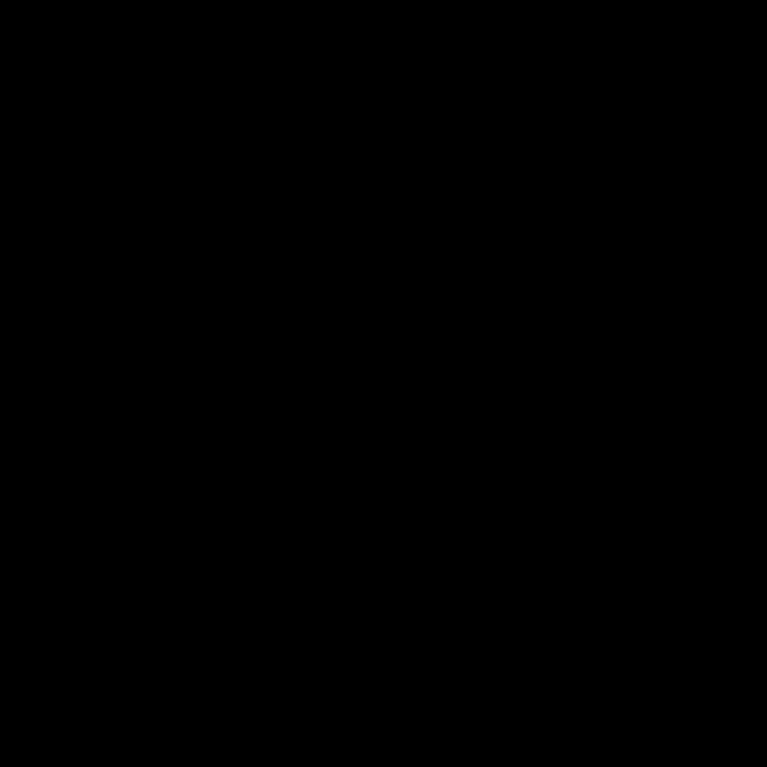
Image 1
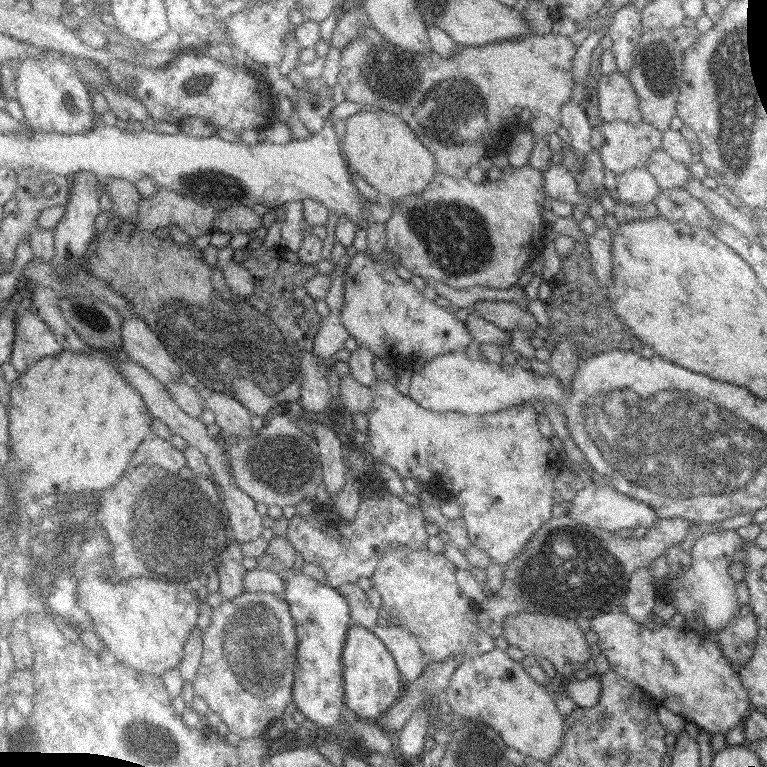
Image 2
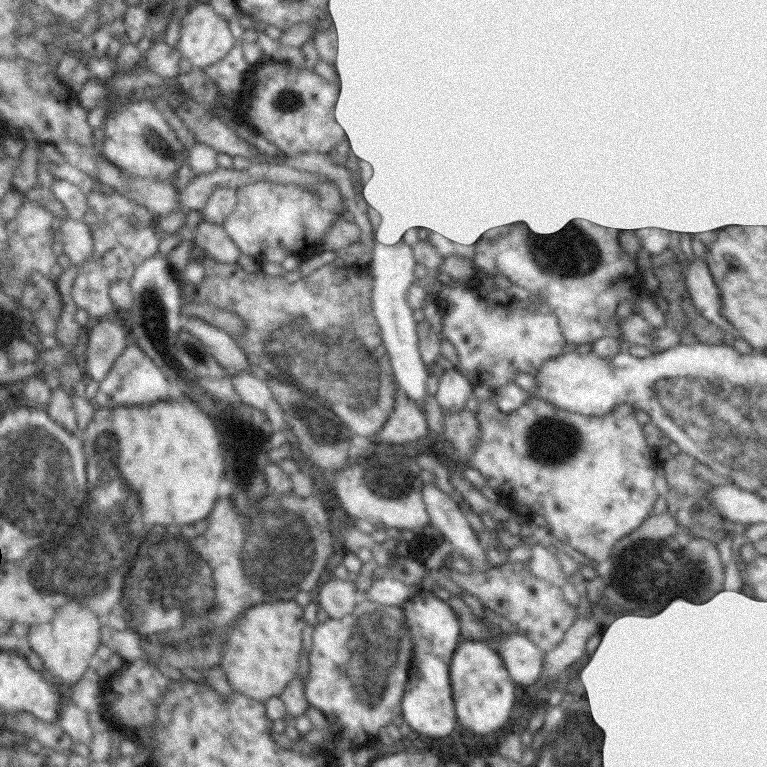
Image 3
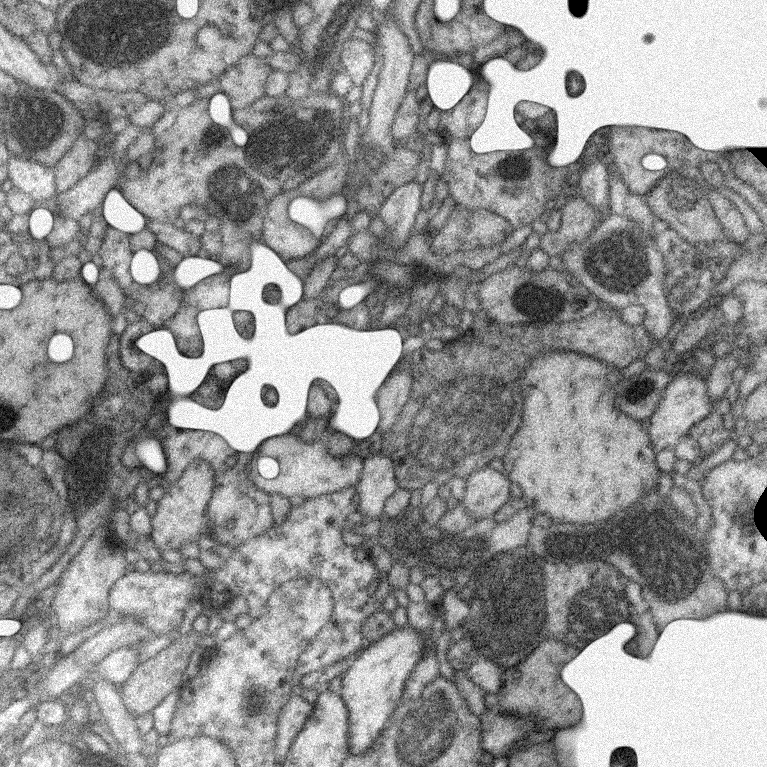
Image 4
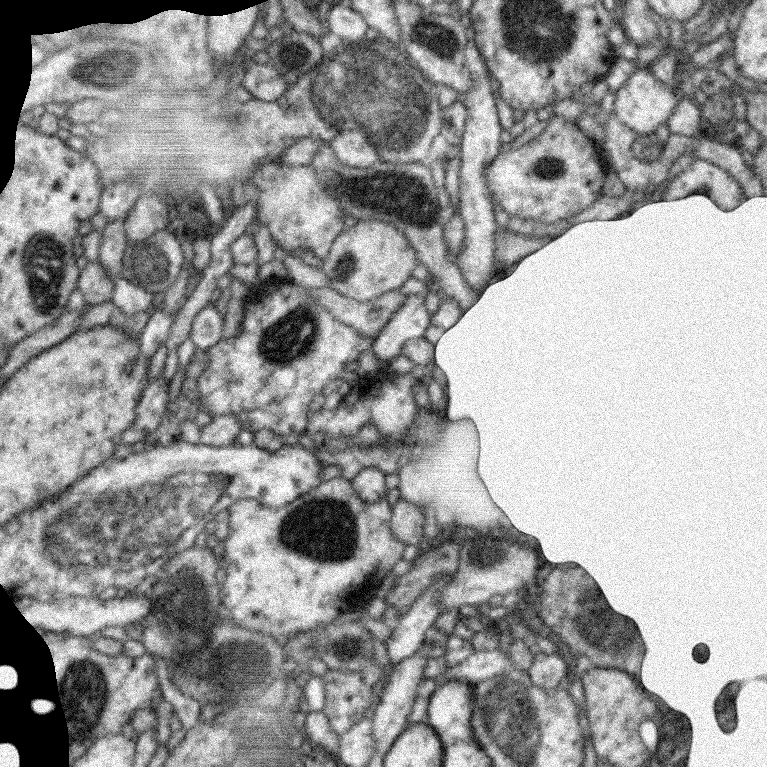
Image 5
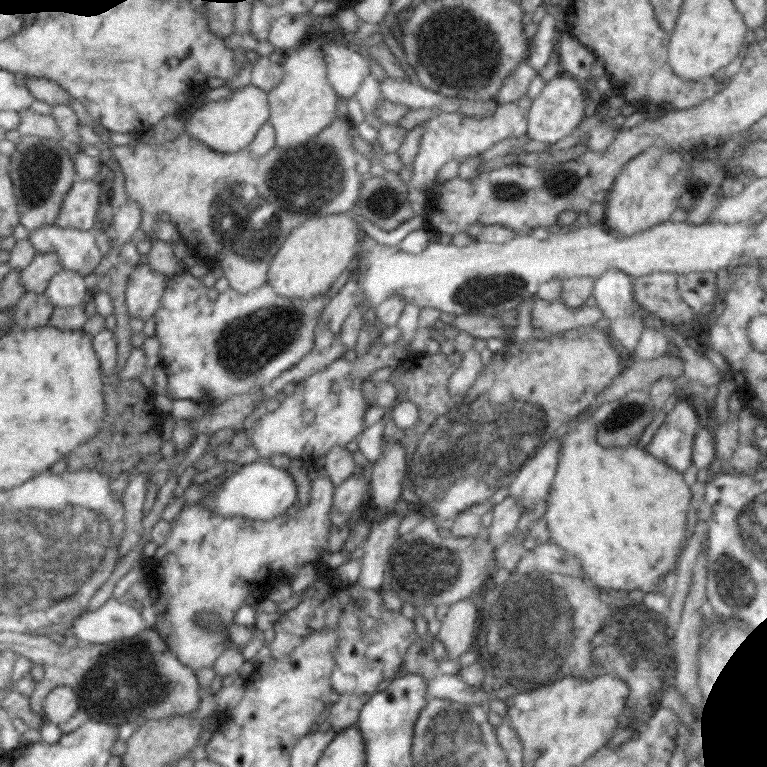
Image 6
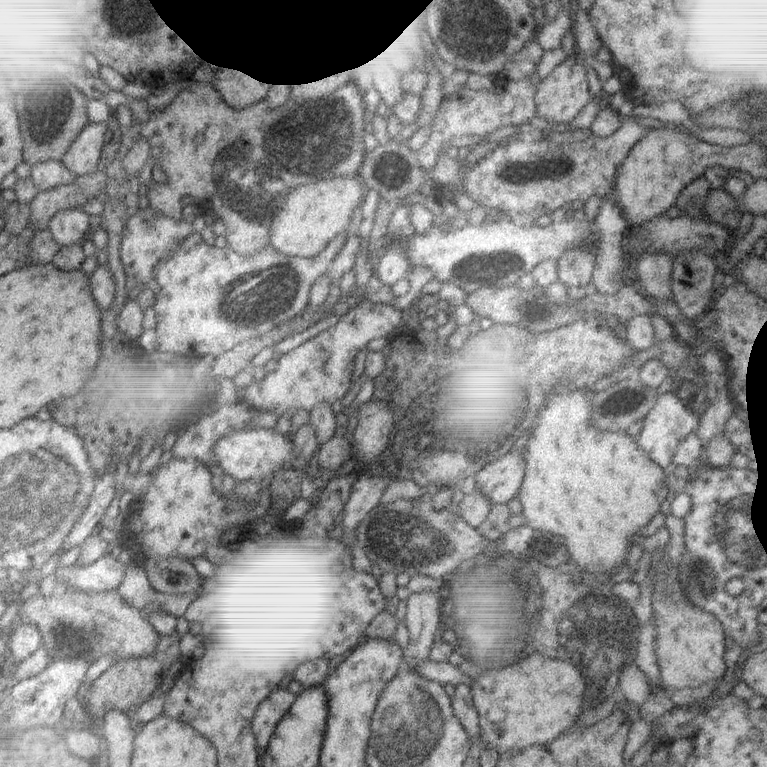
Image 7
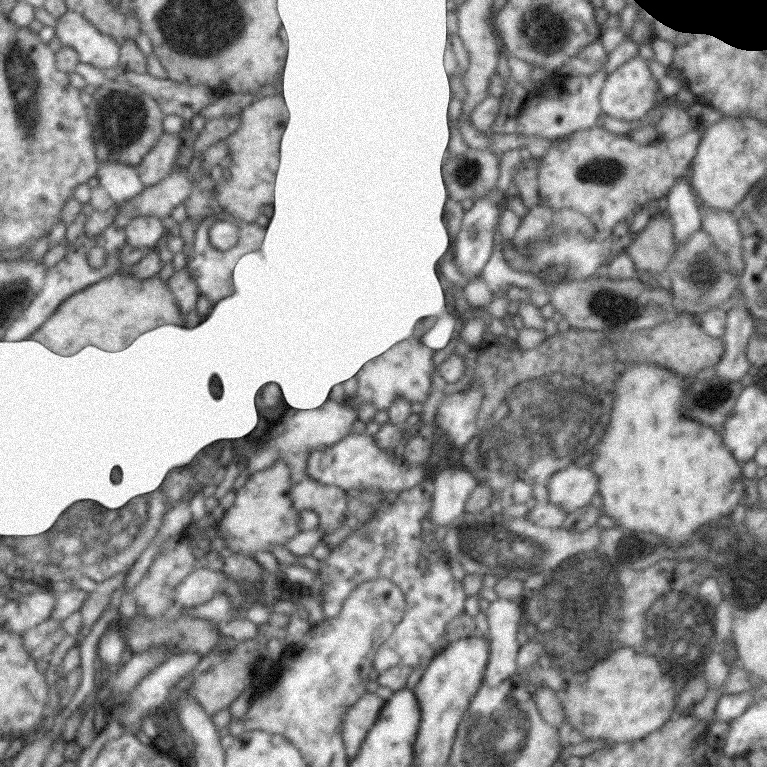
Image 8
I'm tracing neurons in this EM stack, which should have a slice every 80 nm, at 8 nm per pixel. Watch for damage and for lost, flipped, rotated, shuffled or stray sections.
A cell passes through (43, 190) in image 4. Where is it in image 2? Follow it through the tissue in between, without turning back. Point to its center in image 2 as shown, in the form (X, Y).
(624, 147)

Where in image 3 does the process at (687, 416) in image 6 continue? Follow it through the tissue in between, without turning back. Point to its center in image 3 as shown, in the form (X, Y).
(133, 381)

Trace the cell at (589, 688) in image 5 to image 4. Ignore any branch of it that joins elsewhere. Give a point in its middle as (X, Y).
(557, 686)

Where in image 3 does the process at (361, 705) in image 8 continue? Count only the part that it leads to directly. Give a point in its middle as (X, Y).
(523, 660)

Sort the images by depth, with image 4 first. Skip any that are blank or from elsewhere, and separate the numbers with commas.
4, 8, 7, 6, 2, 3, 5

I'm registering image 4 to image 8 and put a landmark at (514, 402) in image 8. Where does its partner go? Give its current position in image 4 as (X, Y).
(434, 402)

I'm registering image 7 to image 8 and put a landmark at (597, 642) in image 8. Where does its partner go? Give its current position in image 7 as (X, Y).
(512, 640)

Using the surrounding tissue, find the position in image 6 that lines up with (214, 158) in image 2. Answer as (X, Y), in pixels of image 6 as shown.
(483, 264)

